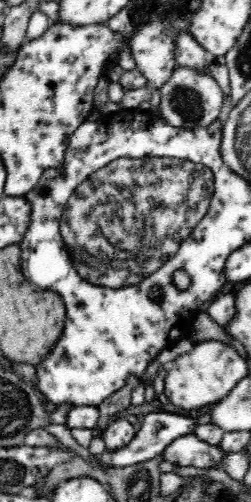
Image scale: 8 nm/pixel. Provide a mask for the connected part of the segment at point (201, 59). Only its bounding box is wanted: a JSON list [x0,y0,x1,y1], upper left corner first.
[175,32,212,73]

